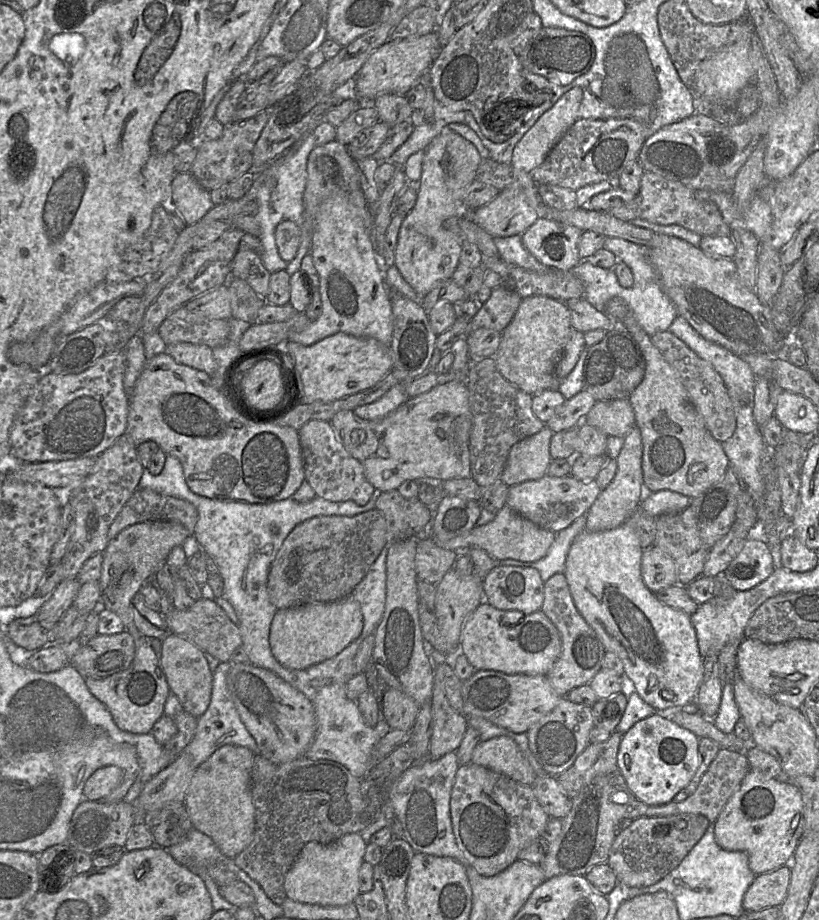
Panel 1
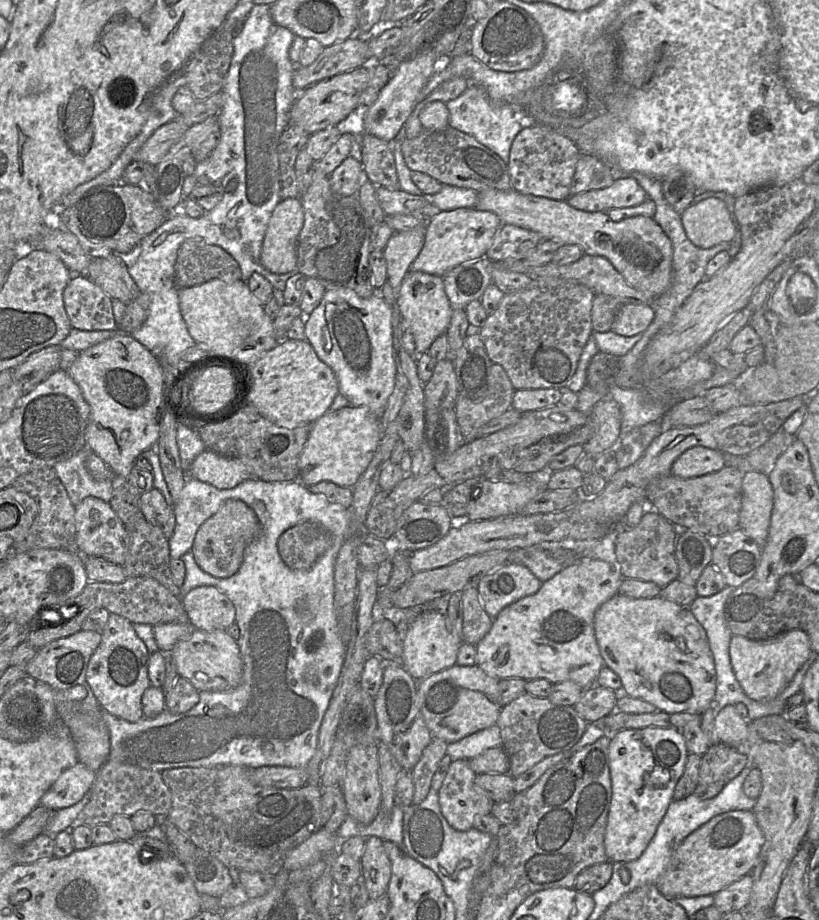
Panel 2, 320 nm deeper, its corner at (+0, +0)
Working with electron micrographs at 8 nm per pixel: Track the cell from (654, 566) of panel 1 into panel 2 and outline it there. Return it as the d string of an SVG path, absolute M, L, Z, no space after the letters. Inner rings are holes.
M580 557L550 580L540 590L504 608L493 619L492 627L475 646L476 665L497 680L547 680L551 684L573 682L582 688L596 685L600 670L605 666L594 633L594 615L606 601L618 594L623 581L618 569L593 557Z

